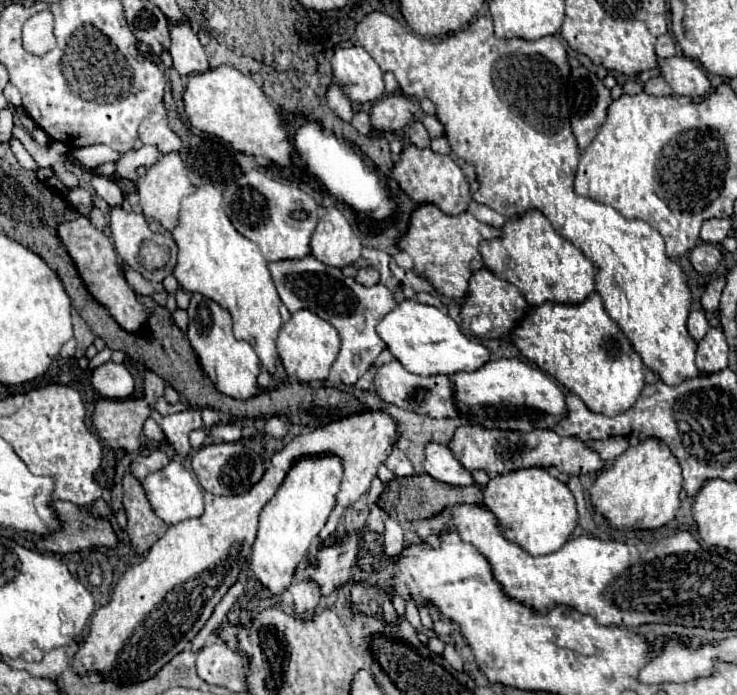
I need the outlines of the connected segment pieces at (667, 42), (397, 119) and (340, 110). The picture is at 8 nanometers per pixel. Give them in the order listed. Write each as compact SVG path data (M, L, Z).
M666 33L666 35L658 37L658 41L656 41L656 55L660 59L666 59L666 57L674 57L676 55L676 43L674 43L672 35Z
M400 93L388 95L372 107L372 115L370 115L372 125L382 133L400 131L412 121L416 109L418 107L414 105L414 101L410 97L400 95Z
M330 85L330 87L328 87L326 103L328 103L328 107L330 107L342 121L352 121L352 117L354 117L352 105L350 105L348 97L340 91L340 87L336 87L336 85Z

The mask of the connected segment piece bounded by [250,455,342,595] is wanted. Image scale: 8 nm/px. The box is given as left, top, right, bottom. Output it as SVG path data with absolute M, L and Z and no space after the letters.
M334 455L304 457L292 465L282 487L260 513L260 527L252 547L250 569L256 579L274 595L284 593L296 575L298 565L306 559L312 543L318 539L330 511L336 505L336 493L342 479L342 463Z

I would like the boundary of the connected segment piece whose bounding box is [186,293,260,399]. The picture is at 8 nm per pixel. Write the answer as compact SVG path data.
M192 293L188 317L190 317L190 325L188 325L186 335L198 353L202 369L212 379L216 389L234 399L248 399L248 397L256 395L256 387L258 387L256 377L260 371L260 359L248 341L238 341L232 335L230 313L224 307L220 307L216 301L212 301L200 293Z

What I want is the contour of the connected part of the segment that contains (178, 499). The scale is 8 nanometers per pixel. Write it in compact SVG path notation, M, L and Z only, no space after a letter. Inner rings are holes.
M170 461L168 467L164 467L162 471L158 473L150 473L144 481L142 481L144 489L146 489L146 495L148 495L148 501L154 509L154 513L166 521L168 525L174 525L174 523L180 523L184 519L192 519L192 517L200 517L204 513L204 503L202 503L202 497L204 497L204 489L200 487L200 483L184 469L184 465L180 461Z

